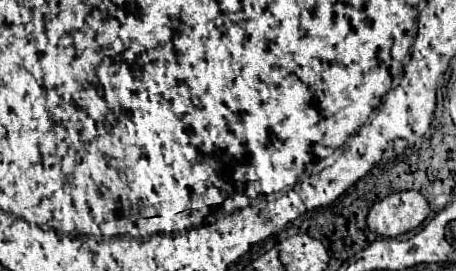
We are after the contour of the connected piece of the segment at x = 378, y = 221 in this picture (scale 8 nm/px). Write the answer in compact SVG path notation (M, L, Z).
M399 191L377 201L369 215L367 227L383 237L397 237L419 227L429 215L429 205L419 191Z

